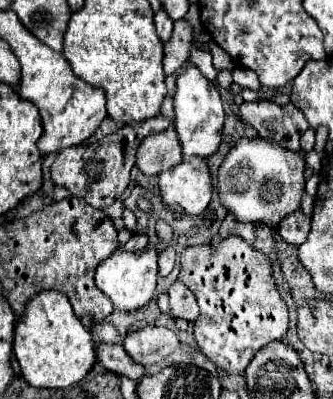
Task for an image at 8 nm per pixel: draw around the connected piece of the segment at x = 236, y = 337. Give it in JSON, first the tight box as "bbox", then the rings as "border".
{"bbox":[180,236,288,374],"border":[[[228,236],[216,246],[188,246],[180,254],[180,282],[184,282],[200,304],[200,316],[194,322],[194,338],[204,356],[208,356],[226,374],[242,374],[250,364],[256,350],[272,340],[282,340],[288,332],[288,306],[282,300],[274,272],[272,260],[244,242],[240,236]]]}

